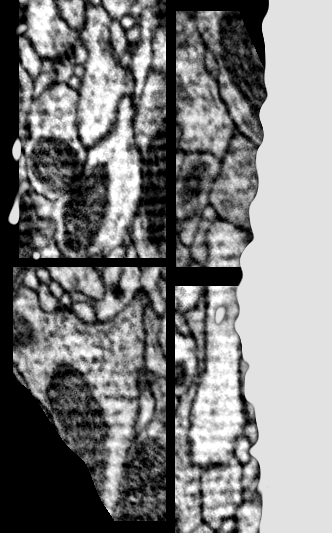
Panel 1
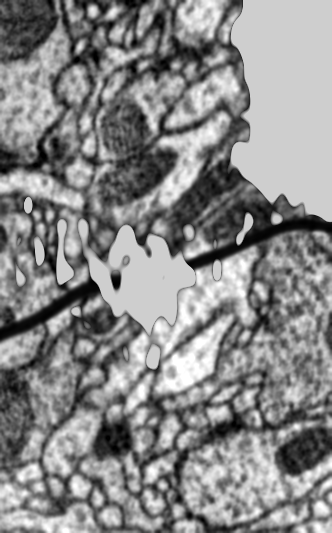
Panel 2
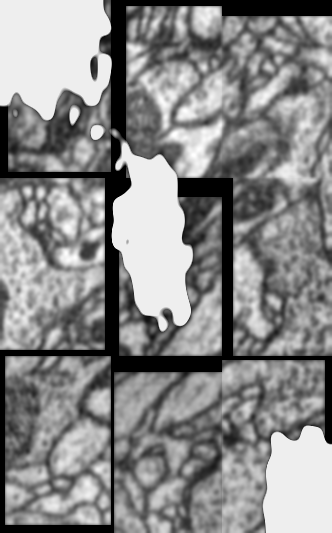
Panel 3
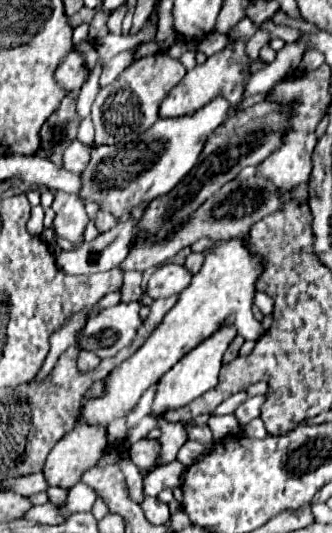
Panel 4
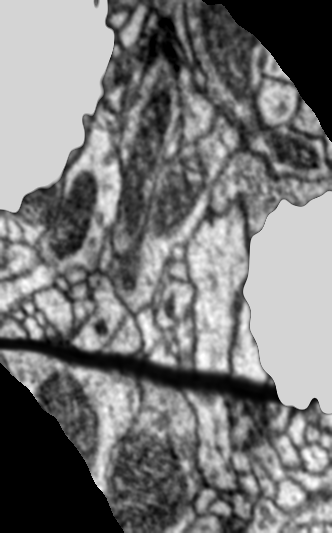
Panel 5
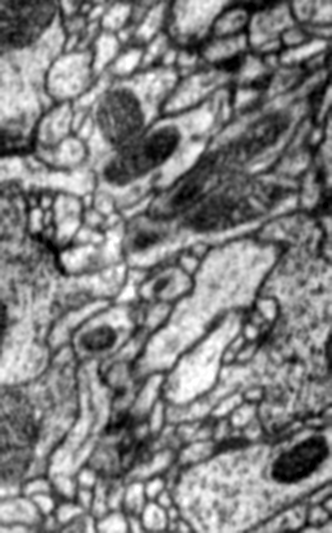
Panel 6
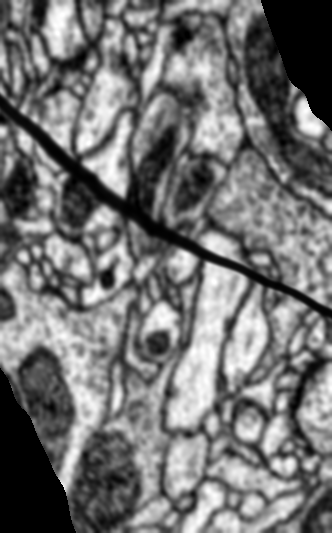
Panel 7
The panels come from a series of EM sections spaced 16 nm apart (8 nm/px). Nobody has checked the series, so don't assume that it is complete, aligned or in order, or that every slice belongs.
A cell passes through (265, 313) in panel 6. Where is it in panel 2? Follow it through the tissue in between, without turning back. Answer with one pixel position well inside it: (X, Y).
(259, 288)

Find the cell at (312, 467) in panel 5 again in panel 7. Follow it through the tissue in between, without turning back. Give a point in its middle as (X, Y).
(287, 467)

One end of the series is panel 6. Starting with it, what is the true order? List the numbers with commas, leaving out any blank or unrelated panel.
6, 5, 2, 4, 3, 7, 1

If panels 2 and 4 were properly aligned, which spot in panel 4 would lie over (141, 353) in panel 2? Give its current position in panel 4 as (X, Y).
(144, 367)

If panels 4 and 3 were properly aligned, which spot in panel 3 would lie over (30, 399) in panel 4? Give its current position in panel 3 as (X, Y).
(35, 390)

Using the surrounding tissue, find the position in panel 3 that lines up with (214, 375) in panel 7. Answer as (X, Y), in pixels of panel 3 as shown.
(147, 409)

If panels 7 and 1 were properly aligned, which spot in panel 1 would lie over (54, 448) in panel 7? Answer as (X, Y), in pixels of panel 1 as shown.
(94, 464)

